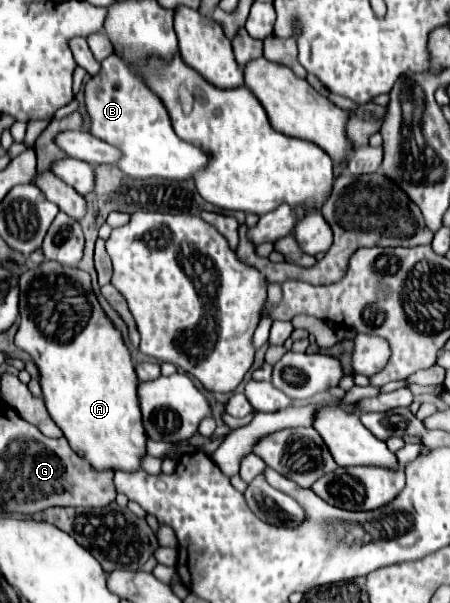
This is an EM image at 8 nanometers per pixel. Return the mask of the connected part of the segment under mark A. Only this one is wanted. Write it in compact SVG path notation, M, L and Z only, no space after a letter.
M42 262L40 268L24 272L20 276L20 328L16 332L16 346L28 352L40 368L40 386L48 414L64 432L70 448L86 458L94 470L138 472L148 442L138 400L138 378L120 332L108 322L92 294L90 274L58 262Z

